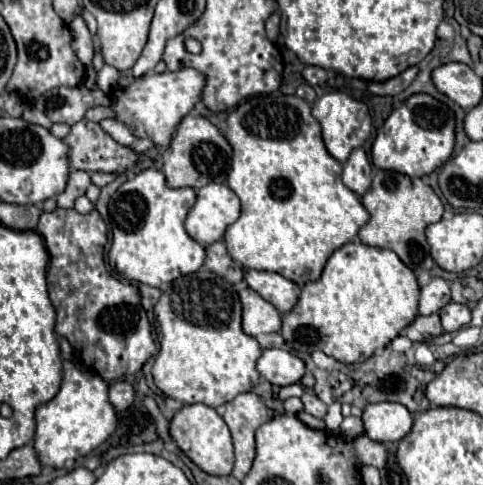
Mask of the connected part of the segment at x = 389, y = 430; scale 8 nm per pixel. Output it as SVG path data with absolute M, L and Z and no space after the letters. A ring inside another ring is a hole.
M370 403L362 411L364 433L378 443L400 441L412 429L412 415L400 403Z

